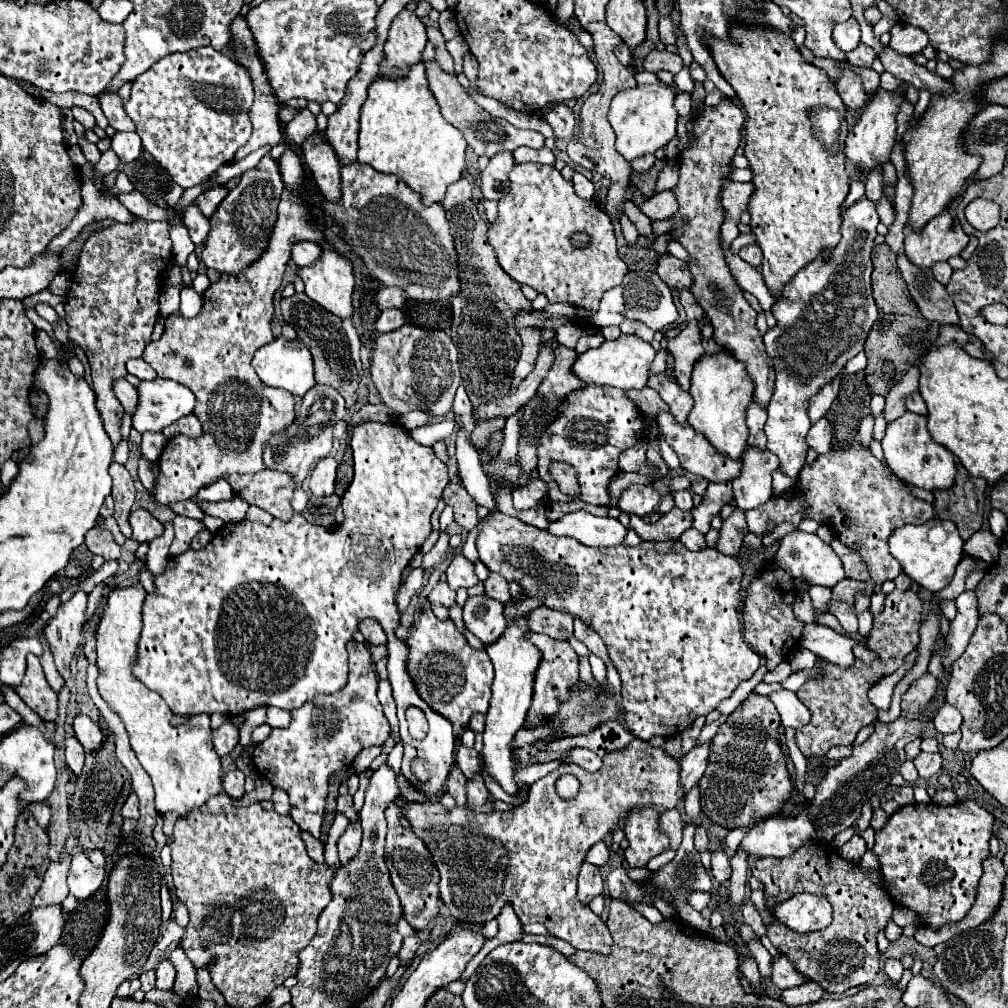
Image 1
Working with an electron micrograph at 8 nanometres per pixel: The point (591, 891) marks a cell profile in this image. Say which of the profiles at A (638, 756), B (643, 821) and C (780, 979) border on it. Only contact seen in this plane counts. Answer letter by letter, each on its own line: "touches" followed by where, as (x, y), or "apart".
A: touches (576, 886)
B: apart
C: apart

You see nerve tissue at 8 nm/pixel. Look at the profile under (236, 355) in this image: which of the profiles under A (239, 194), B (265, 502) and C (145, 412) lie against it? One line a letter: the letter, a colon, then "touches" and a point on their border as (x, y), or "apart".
A: touches (267, 243)
B: touches (246, 473)
C: touches (185, 386)

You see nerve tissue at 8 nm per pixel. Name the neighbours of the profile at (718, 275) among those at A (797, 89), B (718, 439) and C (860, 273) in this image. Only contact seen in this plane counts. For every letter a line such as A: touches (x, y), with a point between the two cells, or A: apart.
A: touches (744, 122)
B: touches (744, 369)
C: touches (772, 369)

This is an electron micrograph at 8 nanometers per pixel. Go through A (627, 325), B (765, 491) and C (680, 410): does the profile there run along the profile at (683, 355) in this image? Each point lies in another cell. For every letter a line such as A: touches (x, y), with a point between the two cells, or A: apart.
A: apart
B: apart
C: touches (679, 383)

